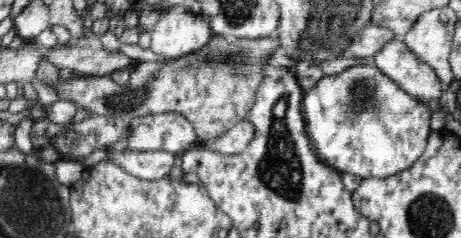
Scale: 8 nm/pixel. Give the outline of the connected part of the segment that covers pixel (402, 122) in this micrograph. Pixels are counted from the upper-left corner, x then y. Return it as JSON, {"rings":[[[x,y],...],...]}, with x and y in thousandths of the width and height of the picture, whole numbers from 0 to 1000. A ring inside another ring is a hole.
{"rings":[[[811,261],[759,282],[729,315],[703,315],[668,387],[657,387],[655,471],[664,550],[685,651],[733,731],[837,752],[887,714],[920,647],[933,542],[935,462],[842,328]]]}

